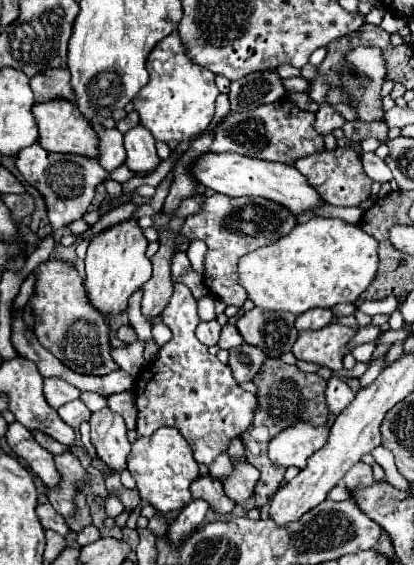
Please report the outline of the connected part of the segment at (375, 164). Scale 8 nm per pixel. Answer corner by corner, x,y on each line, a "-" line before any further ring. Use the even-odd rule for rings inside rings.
363,152
361,162
363,162
365,174
367,174
373,182
383,184
383,182
391,182
391,180
393,180
393,178
391,178
391,172
389,172
389,166
387,166
381,158
377,158
375,152

